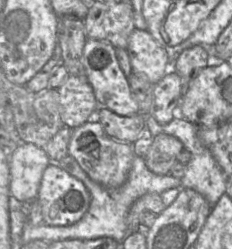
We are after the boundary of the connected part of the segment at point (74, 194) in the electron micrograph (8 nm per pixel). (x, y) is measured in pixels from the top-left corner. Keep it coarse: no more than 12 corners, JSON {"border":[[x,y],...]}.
{"border":[[51,162],[36,200],[44,224],[66,226],[84,216],[90,194]]}

